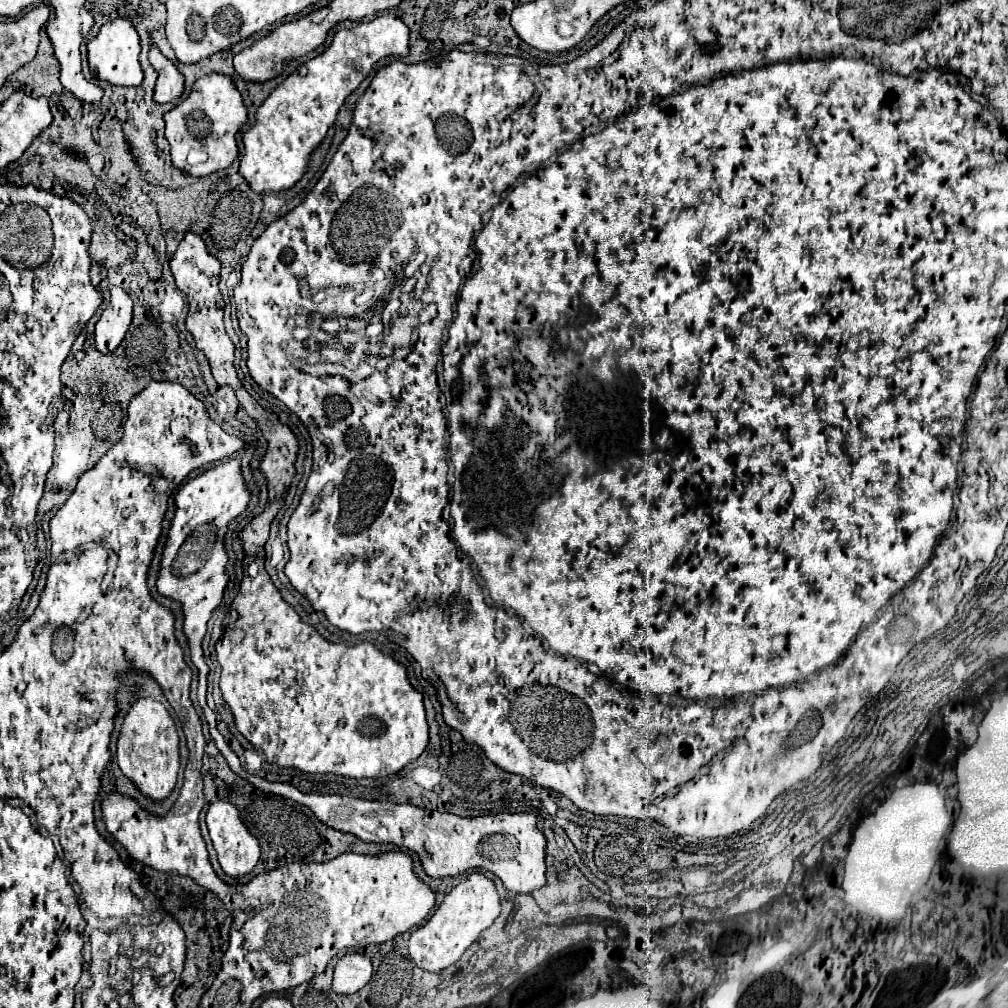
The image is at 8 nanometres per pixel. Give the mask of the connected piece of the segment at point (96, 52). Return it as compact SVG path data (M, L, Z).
M118 17L110 23L106 23L100 33L88 41L88 63L90 71L112 85L124 85L124 87L136 87L142 83L142 67L138 61L140 55L140 37L138 31L134 29L132 21L126 17Z

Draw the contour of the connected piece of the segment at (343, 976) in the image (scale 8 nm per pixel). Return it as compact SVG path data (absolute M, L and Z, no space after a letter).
M346 953L334 969L332 989L338 995L352 995L360 991L372 975L372 963L362 953Z

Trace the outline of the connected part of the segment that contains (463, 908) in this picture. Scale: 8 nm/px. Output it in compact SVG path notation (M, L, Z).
M470 873L468 879L458 883L440 903L440 907L432 913L432 917L420 925L410 941L408 951L418 967L424 971L442 971L454 965L462 953L478 939L478 935L488 929L494 919L500 915L500 897L490 879L482 873Z

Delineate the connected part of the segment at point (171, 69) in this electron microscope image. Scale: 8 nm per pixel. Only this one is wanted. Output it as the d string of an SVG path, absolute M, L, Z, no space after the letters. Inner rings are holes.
M156 45L150 49L150 63L158 71L154 101L168 103L172 99L178 99L184 91L184 75L180 75L178 67L168 57L164 57Z

